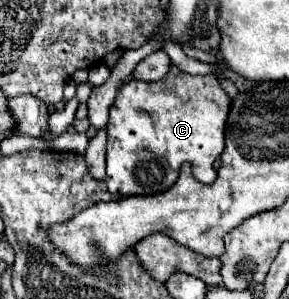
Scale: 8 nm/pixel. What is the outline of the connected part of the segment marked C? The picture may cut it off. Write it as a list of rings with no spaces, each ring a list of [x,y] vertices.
[[[176,65],[156,83],[128,81],[118,89],[108,121],[106,183],[114,199],[154,195],[170,189],[182,163],[192,165],[192,175],[204,185],[216,179],[214,159],[224,149],[224,125],[230,97],[214,75],[188,75]]]

